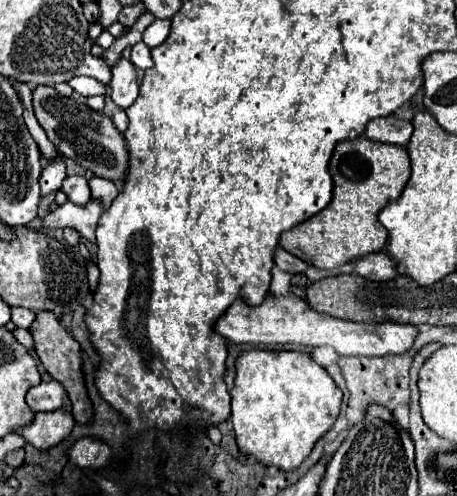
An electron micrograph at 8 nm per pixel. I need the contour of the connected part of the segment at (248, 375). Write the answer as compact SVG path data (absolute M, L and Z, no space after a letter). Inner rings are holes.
M250 350L236 360L236 380L230 398L230 418L240 452L254 456L264 466L296 470L334 424L342 390L310 354Z

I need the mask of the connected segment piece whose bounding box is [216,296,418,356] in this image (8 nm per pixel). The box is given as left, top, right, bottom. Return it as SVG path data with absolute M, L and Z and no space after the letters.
M266 296L264 304L256 308L236 300L216 322L216 332L242 344L302 344L310 348L326 344L340 356L386 356L408 352L418 336L418 326L398 322L354 322L310 310L310 306L300 298L278 300L274 296Z

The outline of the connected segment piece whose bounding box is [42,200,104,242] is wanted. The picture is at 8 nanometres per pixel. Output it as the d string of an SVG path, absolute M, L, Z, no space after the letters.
M90 200L86 206L76 206L72 202L66 202L58 206L56 210L50 210L42 218L42 228L76 228L84 238L94 242L94 230L98 224L100 214L104 212L102 204L98 200Z

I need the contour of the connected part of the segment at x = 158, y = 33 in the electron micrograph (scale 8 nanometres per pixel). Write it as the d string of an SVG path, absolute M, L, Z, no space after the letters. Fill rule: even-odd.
M156 20L146 28L142 42L146 42L150 48L156 48L168 38L168 32L170 32L170 20Z

